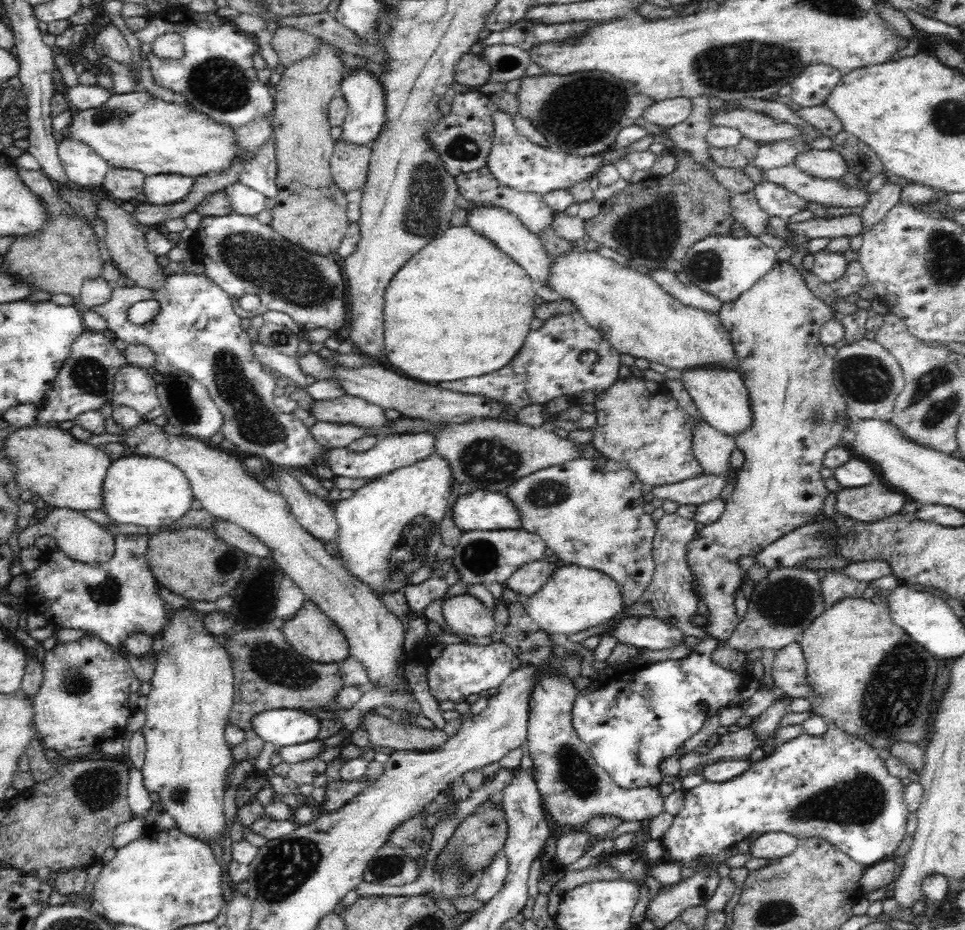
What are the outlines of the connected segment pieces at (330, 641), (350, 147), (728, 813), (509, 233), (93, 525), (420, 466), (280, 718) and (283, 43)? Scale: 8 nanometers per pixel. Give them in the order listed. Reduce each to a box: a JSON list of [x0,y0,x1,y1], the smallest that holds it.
[[281,600,350,664],[331,137,370,194],[660,724,909,867],[467,202,550,286],[18,507,115,564],[333,452,453,596],[252,708,320,748],[271,27,322,67]]

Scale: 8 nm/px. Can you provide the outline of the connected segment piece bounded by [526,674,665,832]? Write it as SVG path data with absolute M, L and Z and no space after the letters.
M544 674L540 682L531 689L529 700L529 723L527 726L527 747L530 758L533 760L533 777L542 796L545 812L552 829L561 832L584 828L586 822L594 816L616 816L624 822L632 820L641 821L652 819L664 812L664 801L658 791L658 786L646 785L642 788L620 788L612 777L596 764L594 757L590 755L588 747L580 740L574 730L571 712L573 711L574 699L577 698L578 690L572 680L556 678L550 674Z

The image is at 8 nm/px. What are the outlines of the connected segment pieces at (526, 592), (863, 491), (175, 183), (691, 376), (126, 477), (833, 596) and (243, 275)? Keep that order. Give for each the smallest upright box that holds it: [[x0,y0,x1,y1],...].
[[504,559,556,599],[835,480,910,522],[143,174,194,206],[681,365,751,436],[101,454,195,531],[822,571,870,606],[189,213,349,336]]

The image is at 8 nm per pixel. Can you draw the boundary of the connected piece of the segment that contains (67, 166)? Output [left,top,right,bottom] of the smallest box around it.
[57,132,111,187]

